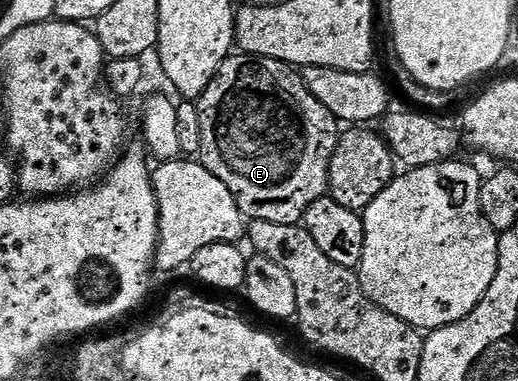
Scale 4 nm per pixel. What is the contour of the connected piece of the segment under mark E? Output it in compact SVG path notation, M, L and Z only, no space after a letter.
M230 55L224 60L222 67L218 67L210 87L206 87L206 91L198 99L198 104L200 118L202 119L202 143L200 144L198 160L210 172L218 175L218 179L222 179L222 183L226 183L226 187L230 187L230 195L234 195L234 199L238 203L238 207L243 211L245 218L249 222L265 221L266 223L286 223L287 225L301 224L306 211L310 207L310 203L314 203L328 192L330 159L338 147L342 132L341 122L336 120L336 116L330 111L326 111L326 107L322 107L322 103L318 103L318 99L314 99L314 95L310 95L303 76L293 66L278 59Z

